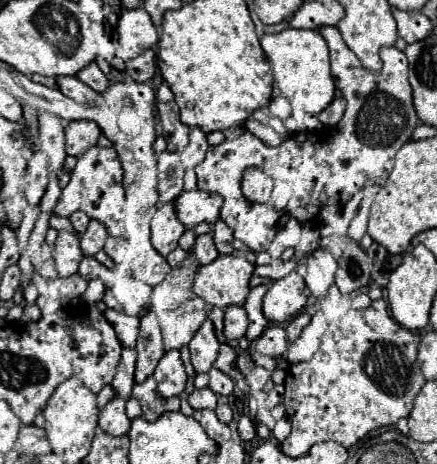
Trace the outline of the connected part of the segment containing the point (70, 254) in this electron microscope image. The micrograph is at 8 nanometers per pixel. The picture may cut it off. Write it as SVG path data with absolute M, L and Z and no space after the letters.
M59 231L59 239L55 243L55 267L61 277L69 277L77 273L77 267L83 259L79 249L79 239L69 231Z

